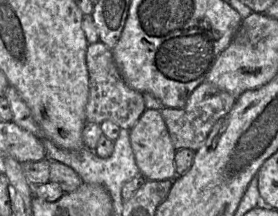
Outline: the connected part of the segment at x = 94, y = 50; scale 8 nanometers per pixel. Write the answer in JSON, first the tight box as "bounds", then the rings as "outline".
{"bounds":[86,41,146,129],"outline":[[[101,41],[88,45],[86,62],[89,72],[86,122],[101,124],[105,120],[110,120],[120,128],[131,129],[146,110],[143,94],[124,81],[115,64],[112,49]]]}

